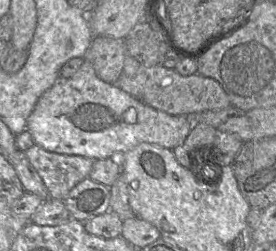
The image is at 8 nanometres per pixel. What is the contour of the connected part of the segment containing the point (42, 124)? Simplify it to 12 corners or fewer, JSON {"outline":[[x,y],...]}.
{"outline":[[89,60],[27,119],[36,145],[93,160],[170,150],[192,116],[100,80]]}

